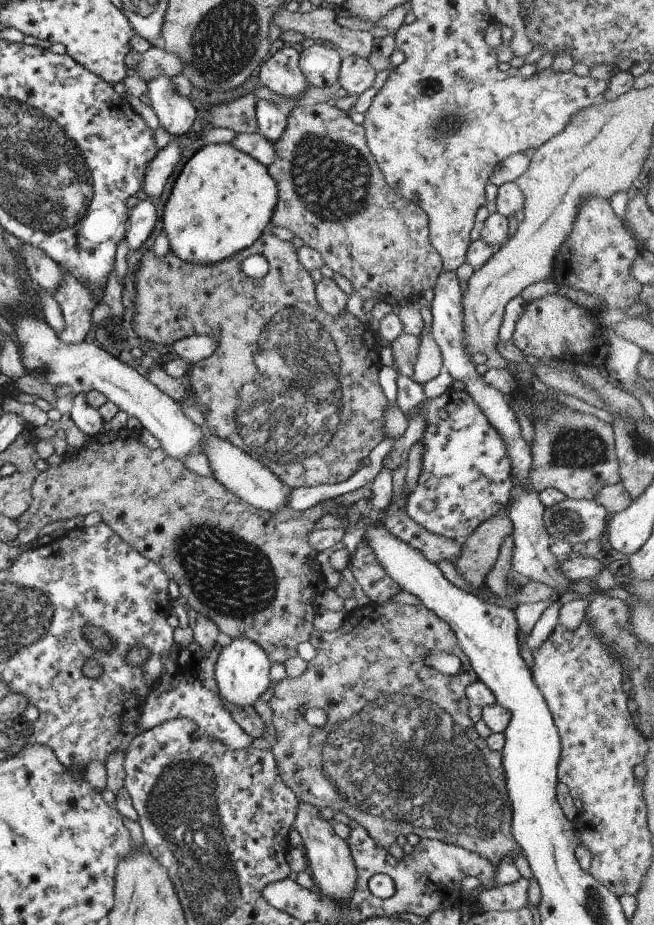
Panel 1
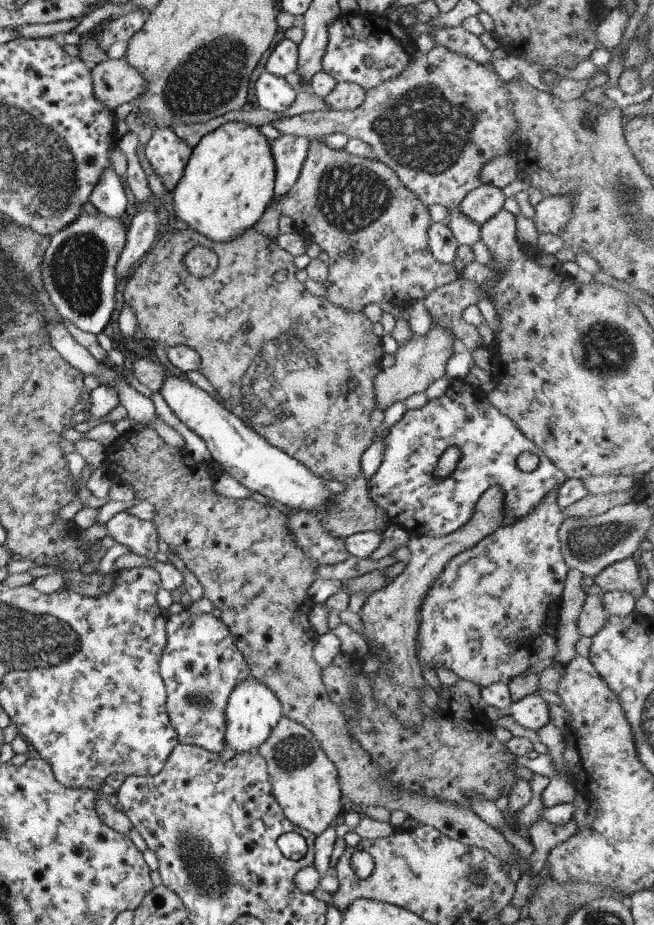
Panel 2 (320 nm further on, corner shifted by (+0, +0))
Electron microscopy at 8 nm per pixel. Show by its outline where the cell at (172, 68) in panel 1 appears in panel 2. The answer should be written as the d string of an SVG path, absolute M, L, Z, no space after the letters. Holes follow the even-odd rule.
M106 59L90 68L92 93L112 114L124 102L131 104L145 90L145 81L125 59Z

